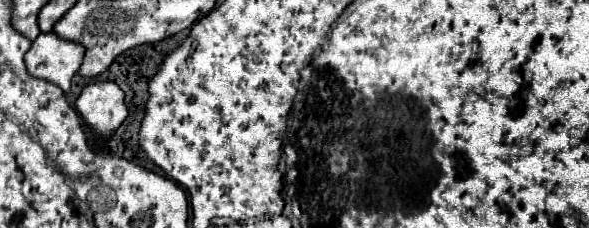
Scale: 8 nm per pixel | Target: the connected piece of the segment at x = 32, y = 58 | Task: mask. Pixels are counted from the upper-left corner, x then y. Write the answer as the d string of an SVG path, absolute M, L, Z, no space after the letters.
M41 33L33 43L31 49L25 53L25 67L31 77L51 81L53 85L61 87L65 95L69 95L71 87L71 77L77 73L79 65L83 59L83 47L81 45L71 45L71 41L59 41L55 33Z

